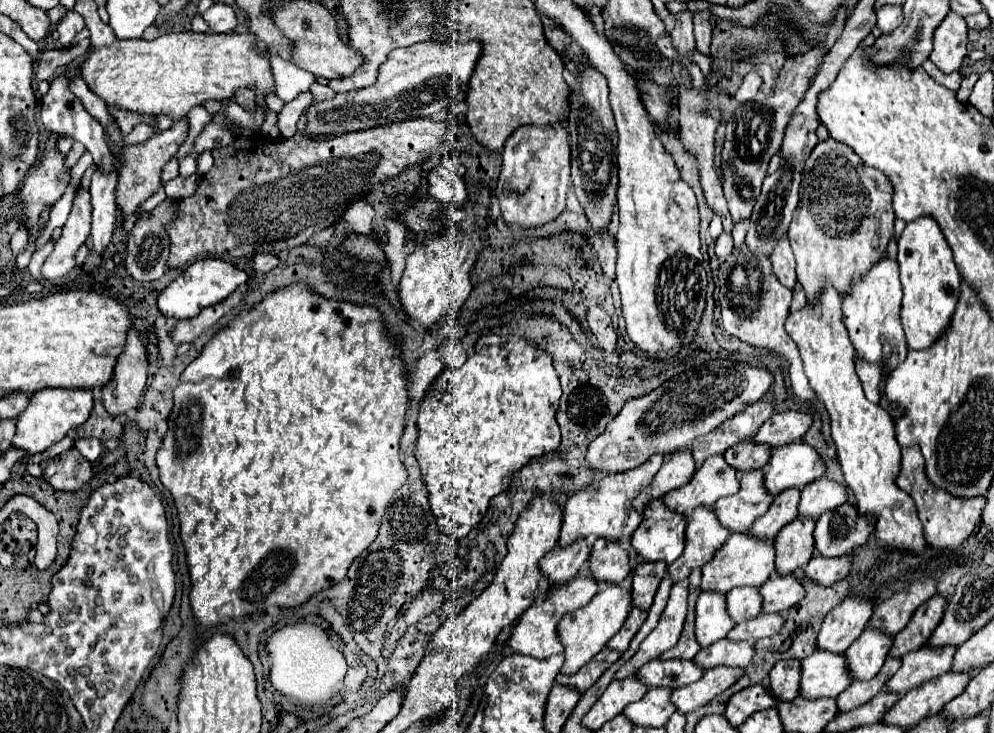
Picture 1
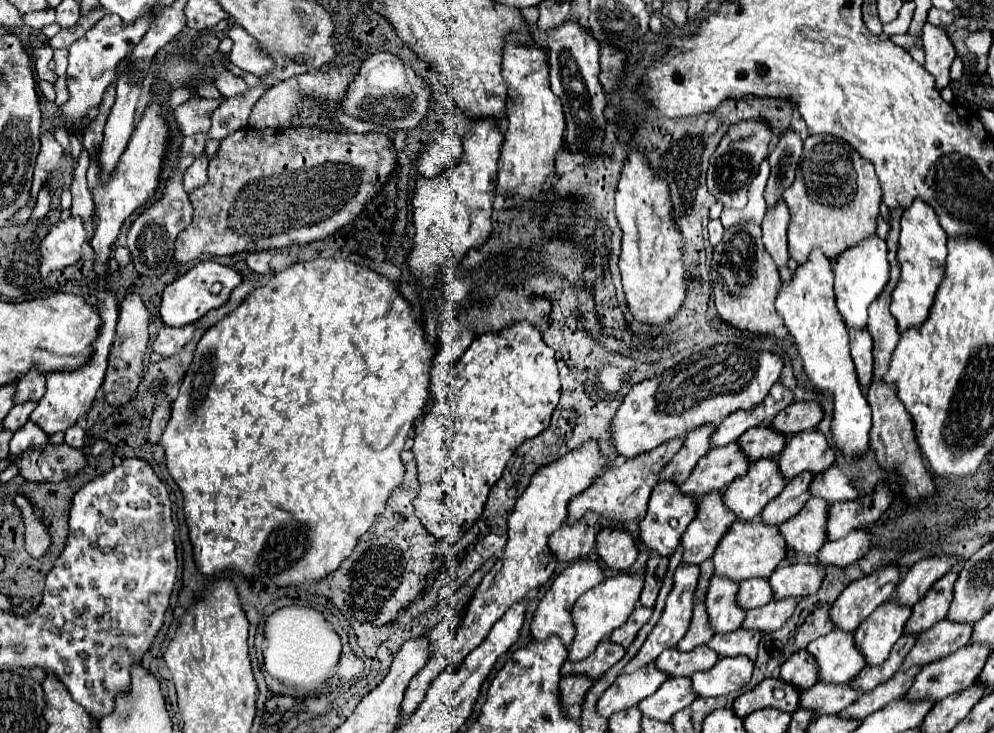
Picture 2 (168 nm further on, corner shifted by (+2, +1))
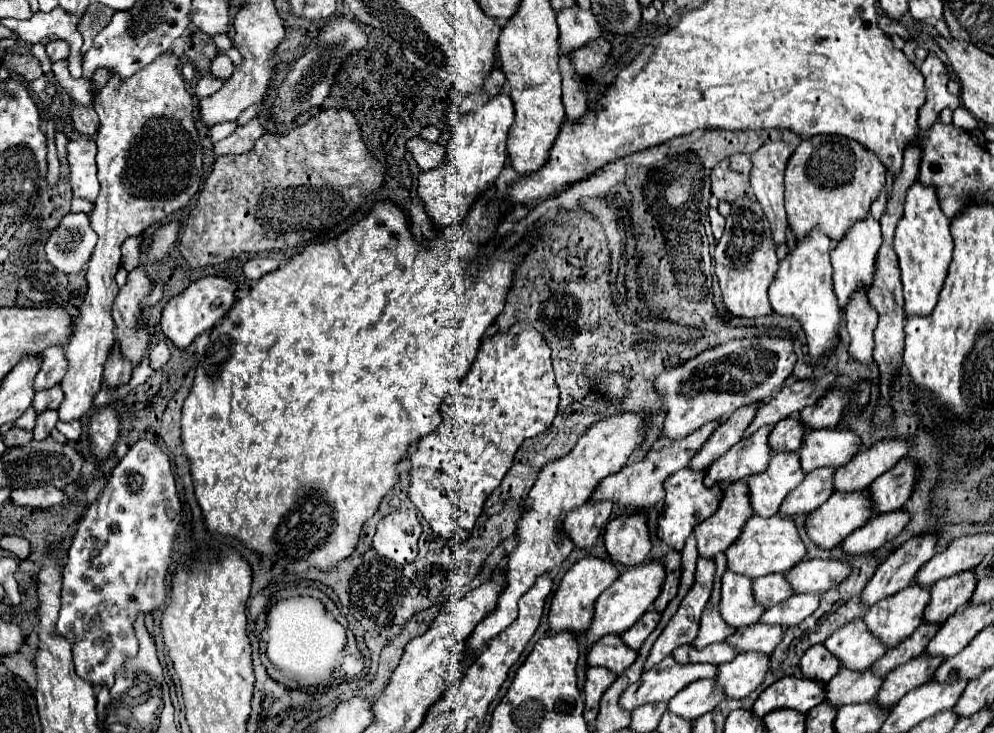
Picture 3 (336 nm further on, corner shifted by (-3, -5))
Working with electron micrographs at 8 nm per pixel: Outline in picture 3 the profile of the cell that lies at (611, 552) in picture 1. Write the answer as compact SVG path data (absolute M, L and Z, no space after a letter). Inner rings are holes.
M619 516L605 528L605 548L613 562L625 566L643 564L649 550L649 530L645 516Z

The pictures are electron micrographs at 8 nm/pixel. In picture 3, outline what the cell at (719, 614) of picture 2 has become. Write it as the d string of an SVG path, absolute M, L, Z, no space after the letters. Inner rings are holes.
M729 570L723 574L719 612L721 618L733 628L751 626L759 620L763 606L755 604L753 600L749 578L743 578L741 574L733 574Z

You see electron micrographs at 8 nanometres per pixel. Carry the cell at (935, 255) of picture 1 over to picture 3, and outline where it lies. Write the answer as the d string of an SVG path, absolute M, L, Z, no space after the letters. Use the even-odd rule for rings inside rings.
M915 184L907 192L905 214L897 224L895 232L895 252L901 268L905 314L907 316L929 316L937 304L937 296L947 276L951 262L953 240L949 234L949 220L941 214L937 194L929 186Z

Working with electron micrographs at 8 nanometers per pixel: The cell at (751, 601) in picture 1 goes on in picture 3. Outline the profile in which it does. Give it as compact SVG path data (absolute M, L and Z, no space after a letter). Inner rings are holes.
M769 574L767 578L755 578L755 582L753 582L755 602L761 606L767 606L767 608L787 600L791 594L793 594L793 590L787 584L783 574Z

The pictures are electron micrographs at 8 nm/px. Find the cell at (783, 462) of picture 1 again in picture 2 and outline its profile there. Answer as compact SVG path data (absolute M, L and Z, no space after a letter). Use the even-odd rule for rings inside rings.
M806 430L806 432L794 434L786 442L786 448L782 450L778 464L780 464L782 476L786 480L792 480L794 476L806 470L812 474L824 472L826 468L832 466L834 460L836 460L836 454L830 448L824 434L820 434L818 430Z

